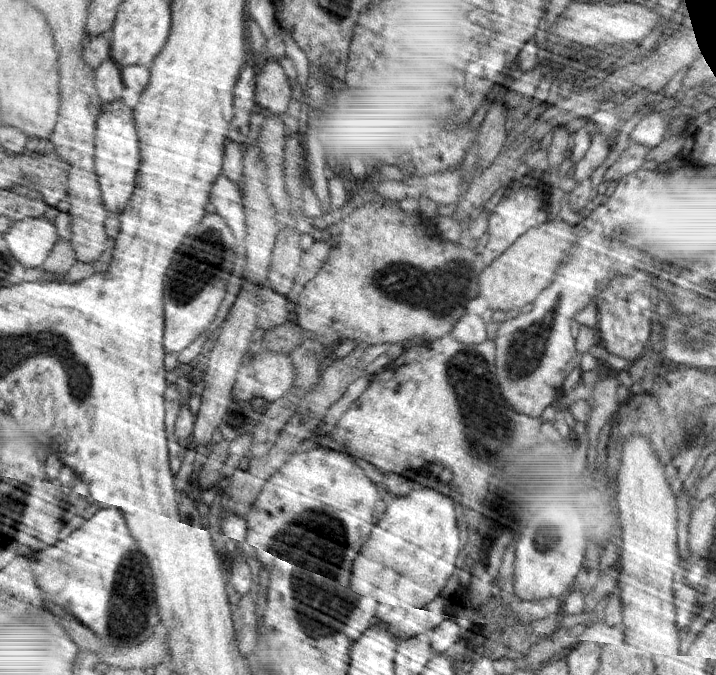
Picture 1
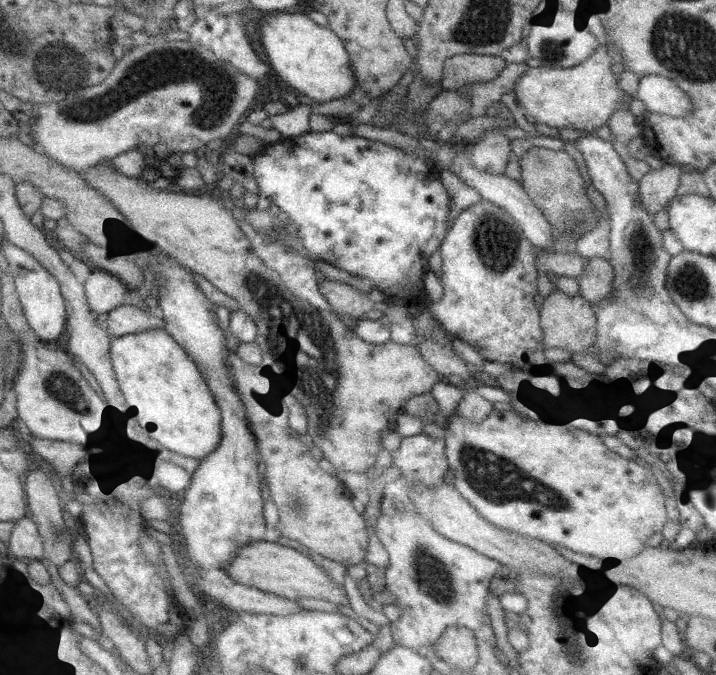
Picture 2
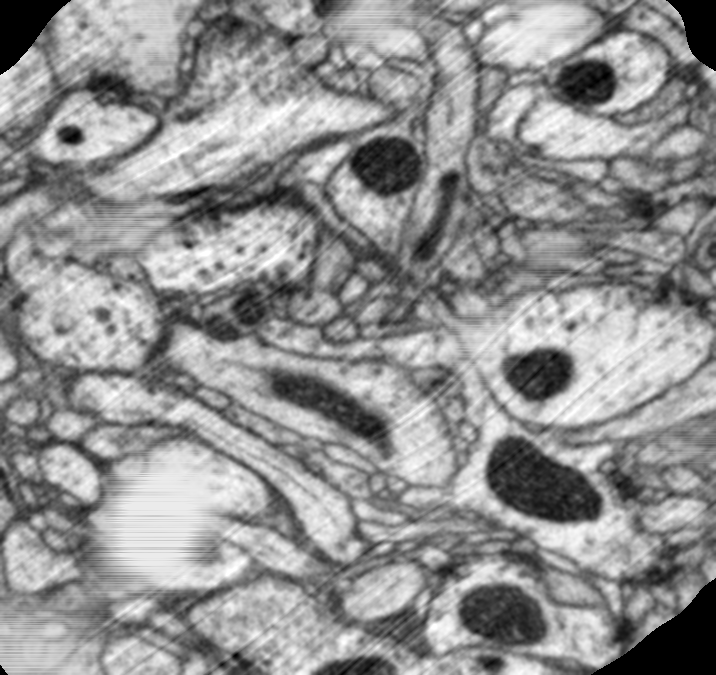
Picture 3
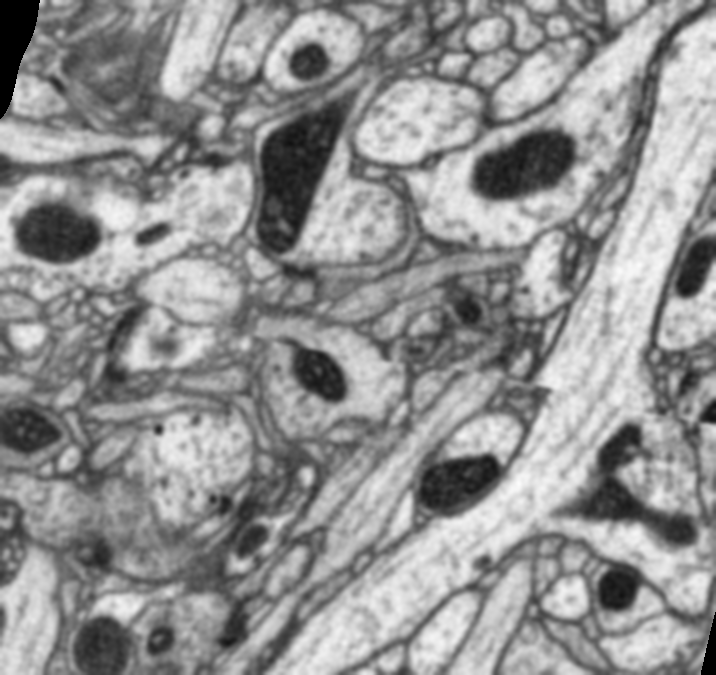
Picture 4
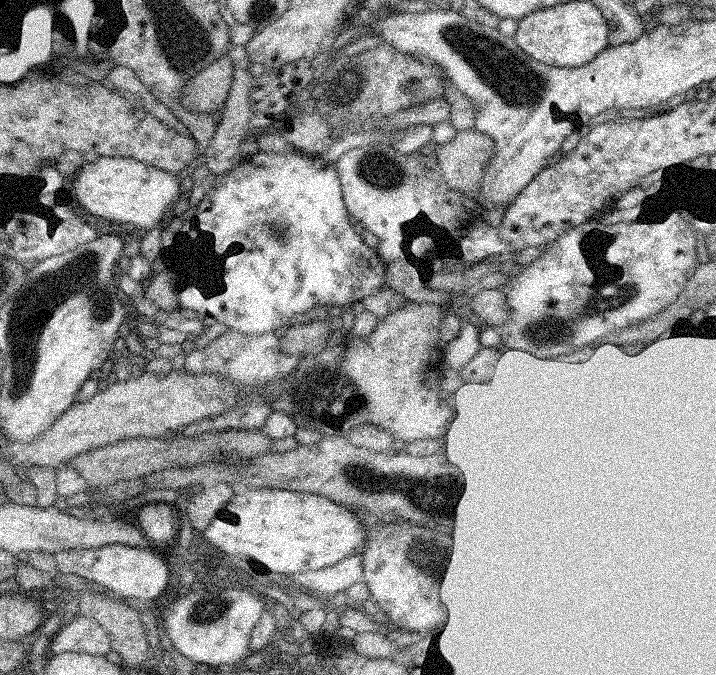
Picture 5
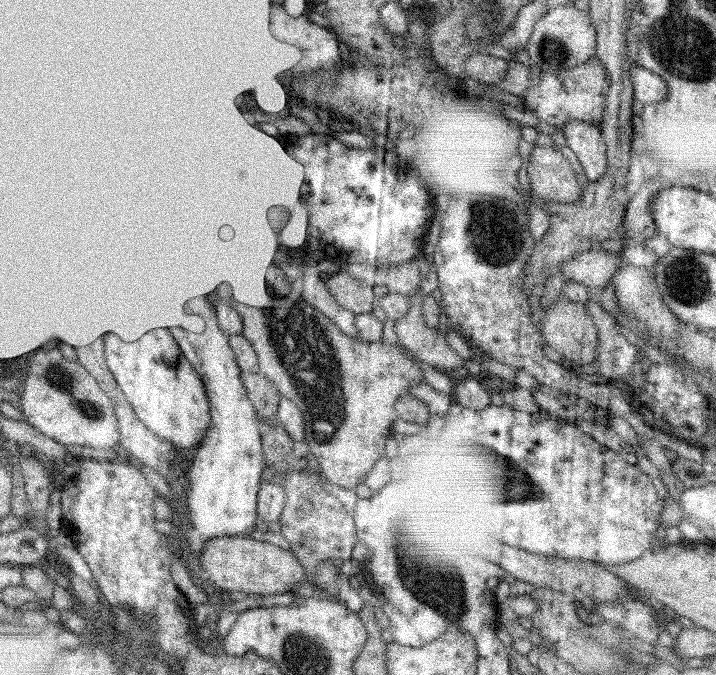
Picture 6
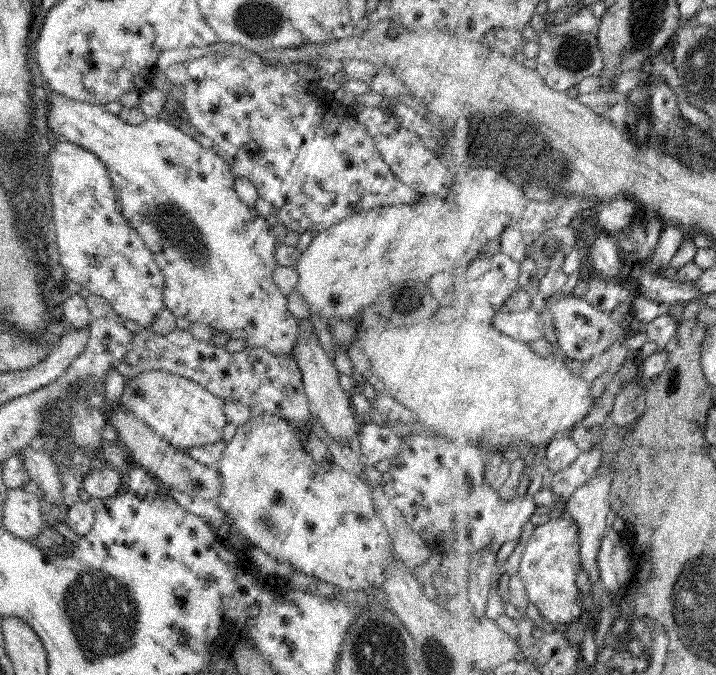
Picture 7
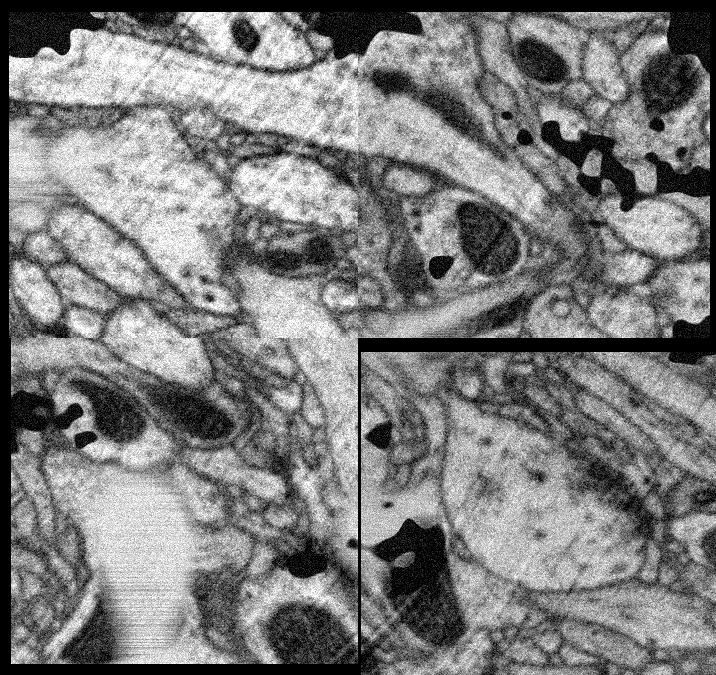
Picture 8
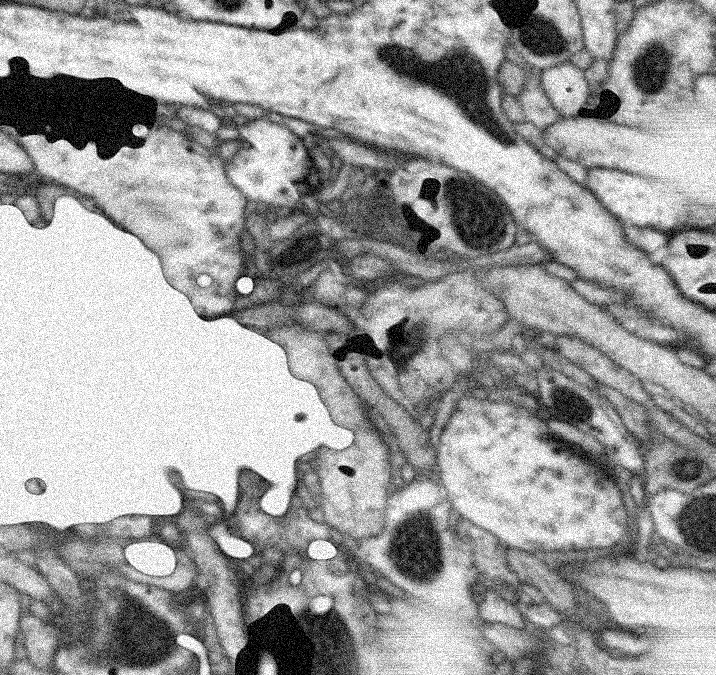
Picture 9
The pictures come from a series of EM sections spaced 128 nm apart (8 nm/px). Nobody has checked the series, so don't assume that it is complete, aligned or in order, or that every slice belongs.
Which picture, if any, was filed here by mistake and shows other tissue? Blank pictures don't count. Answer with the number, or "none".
7

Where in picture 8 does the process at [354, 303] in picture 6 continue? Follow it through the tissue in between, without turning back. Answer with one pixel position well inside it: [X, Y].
[365, 290]

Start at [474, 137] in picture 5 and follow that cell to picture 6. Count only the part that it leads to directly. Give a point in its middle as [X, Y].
[566, 326]

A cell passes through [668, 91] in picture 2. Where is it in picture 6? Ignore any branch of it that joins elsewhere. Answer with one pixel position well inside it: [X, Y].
[649, 89]

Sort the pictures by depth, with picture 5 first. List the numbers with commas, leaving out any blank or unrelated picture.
5, 2, 6, 3, 8, 9, 4, 1

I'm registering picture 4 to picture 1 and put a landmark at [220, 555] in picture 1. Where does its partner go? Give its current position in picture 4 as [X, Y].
[601, 245]

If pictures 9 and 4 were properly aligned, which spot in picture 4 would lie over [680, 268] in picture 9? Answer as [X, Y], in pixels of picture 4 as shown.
[357, 674]

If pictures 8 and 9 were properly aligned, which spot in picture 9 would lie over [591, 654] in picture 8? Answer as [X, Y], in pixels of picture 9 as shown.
[571, 621]

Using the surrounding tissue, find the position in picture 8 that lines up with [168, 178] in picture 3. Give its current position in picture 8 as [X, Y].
[308, 116]

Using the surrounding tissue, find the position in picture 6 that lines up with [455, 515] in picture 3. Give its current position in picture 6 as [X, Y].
[334, 533]

